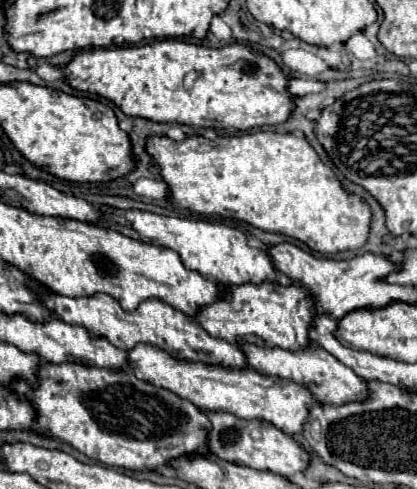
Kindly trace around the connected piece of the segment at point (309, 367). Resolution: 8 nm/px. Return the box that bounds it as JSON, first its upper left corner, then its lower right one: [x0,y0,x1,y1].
[243,346,367,406]

